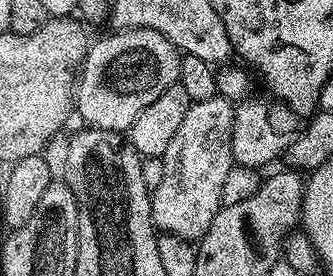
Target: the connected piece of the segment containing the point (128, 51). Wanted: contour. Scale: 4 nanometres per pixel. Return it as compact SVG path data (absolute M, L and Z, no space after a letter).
M126 28L112 34L114 36L105 36L102 40L94 39L85 53L85 62L79 69L79 79L75 85L75 112L86 120L84 123L88 127L125 134L135 118L139 118L139 114L143 114L143 110L147 110L147 106L151 106L163 90L180 81L182 53L155 30Z

